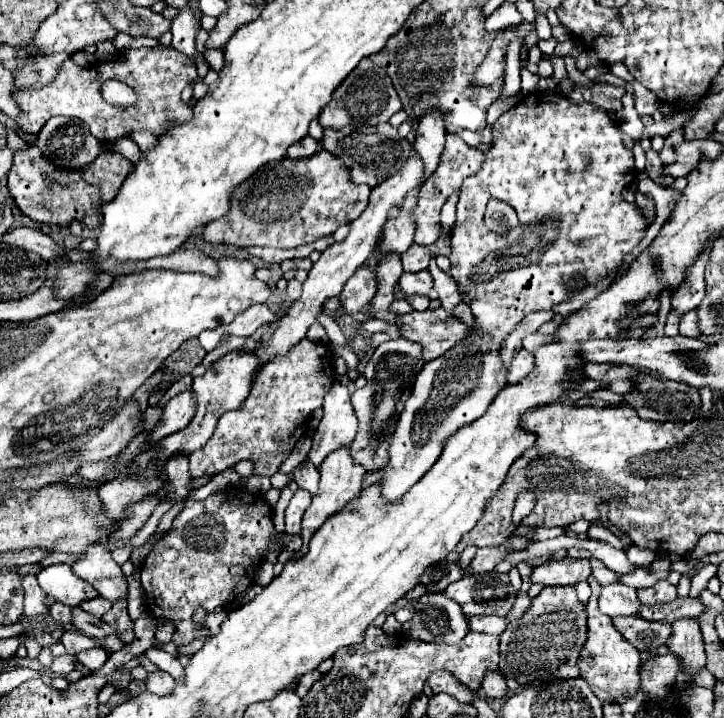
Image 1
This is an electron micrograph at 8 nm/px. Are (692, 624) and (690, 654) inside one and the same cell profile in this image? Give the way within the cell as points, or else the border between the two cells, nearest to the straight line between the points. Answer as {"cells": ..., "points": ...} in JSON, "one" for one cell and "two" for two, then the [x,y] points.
{"cells":"one","points":[[689,639]]}

